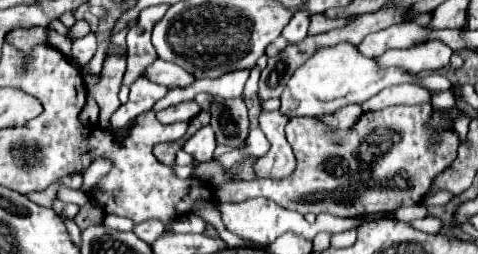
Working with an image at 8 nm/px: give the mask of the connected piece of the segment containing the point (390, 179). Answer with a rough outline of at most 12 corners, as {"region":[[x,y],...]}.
{"region":[[430,104],[364,112],[354,128],[294,118],[286,180],[230,182],[268,198],[360,216],[422,202],[458,134],[428,146]]}

